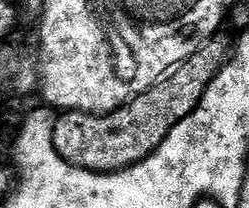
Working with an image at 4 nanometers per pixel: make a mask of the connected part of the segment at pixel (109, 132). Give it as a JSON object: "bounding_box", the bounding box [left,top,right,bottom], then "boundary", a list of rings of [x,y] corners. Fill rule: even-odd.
{"bounding_box":[54,33,232,171],"boundary":[[[219,33],[206,44],[202,50],[197,51],[188,62],[170,72],[161,82],[148,89],[142,95],[125,103],[123,107],[117,107],[115,111],[108,111],[105,115],[90,115],[86,111],[67,111],[57,116],[54,125],[54,144],[58,152],[72,165],[89,171],[123,171],[125,167],[132,167],[144,161],[172,133],[172,129],[184,117],[188,117],[198,108],[208,85],[216,77],[216,73],[228,61],[232,51],[232,43],[225,39],[225,34]]]}

